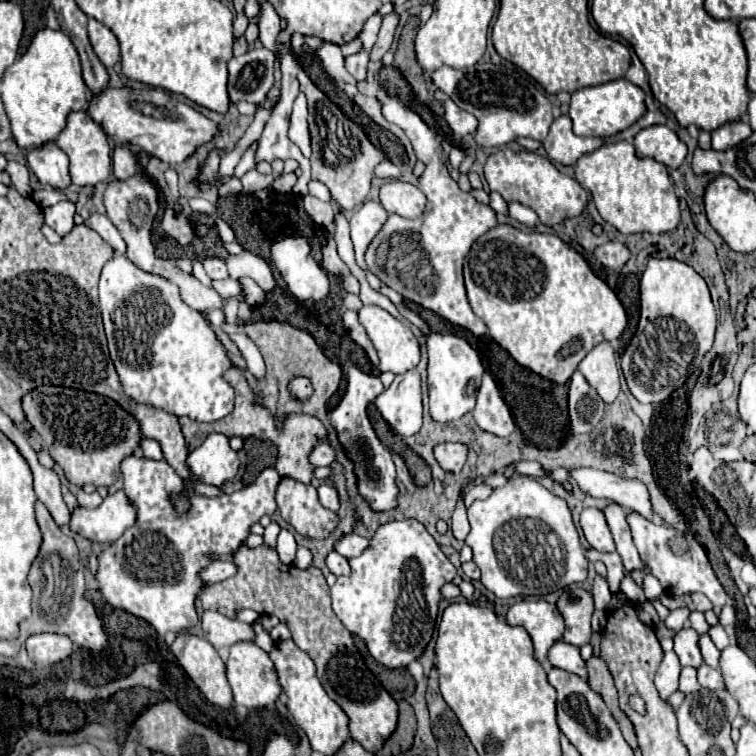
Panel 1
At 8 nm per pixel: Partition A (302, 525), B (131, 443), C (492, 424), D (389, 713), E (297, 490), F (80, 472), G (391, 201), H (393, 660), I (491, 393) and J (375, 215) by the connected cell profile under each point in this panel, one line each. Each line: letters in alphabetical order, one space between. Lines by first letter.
A E
B F
C I
D
G
H
J

